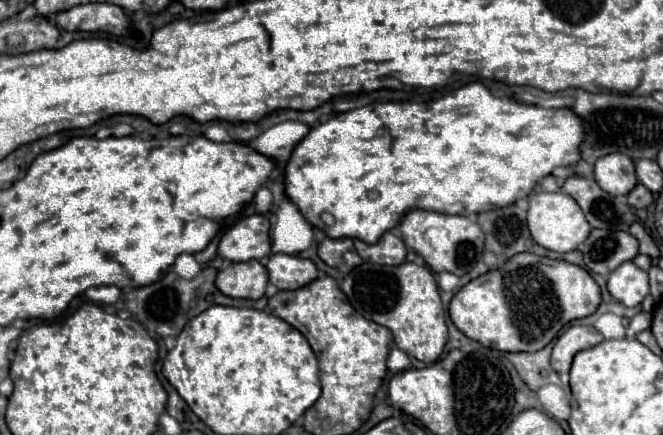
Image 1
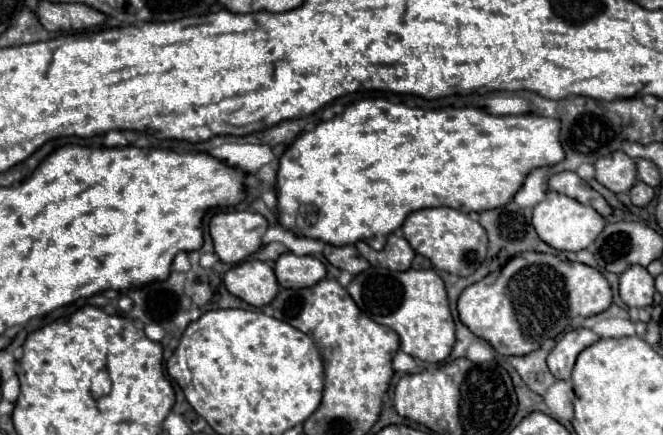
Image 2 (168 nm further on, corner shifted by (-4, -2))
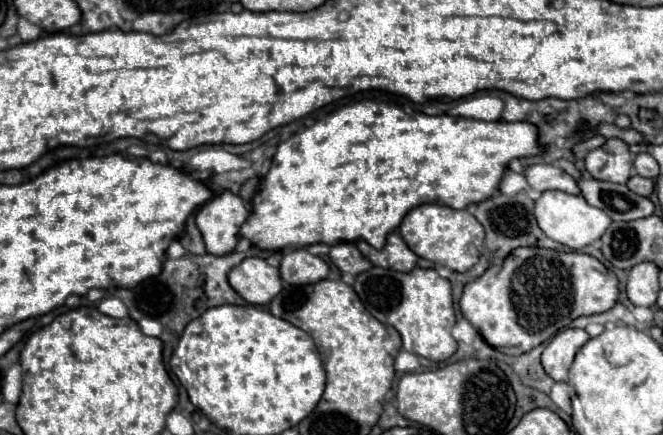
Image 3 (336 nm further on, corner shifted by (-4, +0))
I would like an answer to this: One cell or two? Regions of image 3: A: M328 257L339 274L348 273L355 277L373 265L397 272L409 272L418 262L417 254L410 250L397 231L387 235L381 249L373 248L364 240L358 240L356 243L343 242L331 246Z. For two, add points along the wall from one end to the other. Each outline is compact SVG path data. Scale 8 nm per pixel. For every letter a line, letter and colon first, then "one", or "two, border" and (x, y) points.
A: two, border (356, 243), (356, 247), (374, 264)

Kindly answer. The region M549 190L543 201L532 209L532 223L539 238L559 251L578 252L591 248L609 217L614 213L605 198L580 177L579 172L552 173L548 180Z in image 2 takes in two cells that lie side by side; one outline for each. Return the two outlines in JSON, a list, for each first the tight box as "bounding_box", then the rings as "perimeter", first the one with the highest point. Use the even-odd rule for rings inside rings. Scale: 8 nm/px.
[{"bounding_box":[548,172,614,218],"perimeter":[[[579,172],[552,173],[548,182],[549,189],[559,192],[559,194],[565,194],[569,198],[574,198],[581,204],[585,204],[585,206],[594,208],[606,218],[611,217],[609,215],[611,212],[614,213],[612,206],[605,201],[605,198],[599,192],[593,190],[588,182],[580,177]]]},{"bounding_box":[532,189,608,252],"perimeter":[[[551,189],[547,191],[543,201],[532,209],[532,223],[539,238],[559,251],[578,252],[591,248],[599,233],[605,229],[607,220],[608,218],[599,214],[594,208]]]}]

